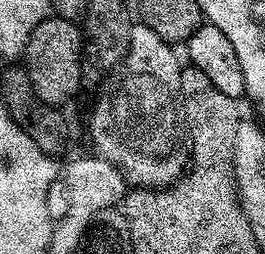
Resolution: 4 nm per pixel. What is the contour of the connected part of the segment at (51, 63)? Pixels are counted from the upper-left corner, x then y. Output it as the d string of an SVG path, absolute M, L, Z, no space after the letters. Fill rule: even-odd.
M49 16L44 22L37 24L37 28L33 28L33 32L27 41L27 47L23 49L22 61L25 63L29 80L33 84L33 92L41 101L56 108L66 107L66 102L78 92L79 85L83 82L83 66L85 67L85 62L81 55L84 50L85 39L80 27L67 18Z

